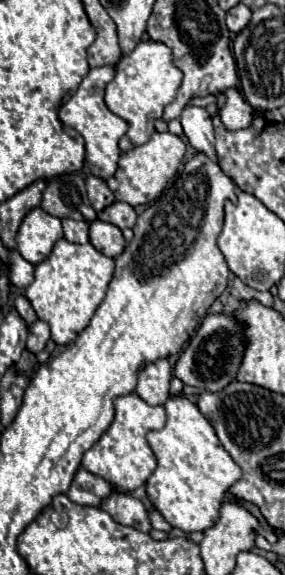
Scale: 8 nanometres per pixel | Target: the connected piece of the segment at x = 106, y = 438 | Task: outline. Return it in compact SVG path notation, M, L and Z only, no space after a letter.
M136 393L116 397L114 411L116 411L116 417L114 417L112 425L98 439L98 443L84 453L82 467L94 475L100 475L102 479L106 479L116 491L130 493L130 491L138 489L140 485L144 485L146 479L156 469L156 457L154 457L150 445L146 443L146 433L154 431L154 429L162 429L164 421L166 421L166 413L164 413L162 405L156 405L156 407L148 405Z

